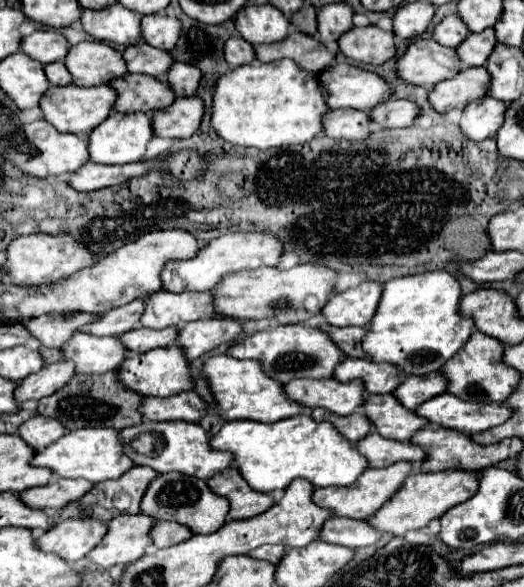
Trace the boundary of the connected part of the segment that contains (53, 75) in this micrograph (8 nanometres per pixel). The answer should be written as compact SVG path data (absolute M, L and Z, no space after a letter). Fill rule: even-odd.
M56 61L44 67L46 77L50 81L50 85L70 85L72 83L72 75L66 71L64 61Z

